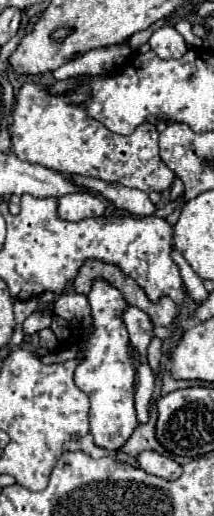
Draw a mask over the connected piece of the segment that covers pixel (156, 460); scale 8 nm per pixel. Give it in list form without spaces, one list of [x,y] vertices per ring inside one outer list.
[[[143,451],[137,455],[137,461],[143,471],[163,477],[163,479],[177,479],[183,471],[175,459],[171,459],[169,455],[163,455],[159,451]]]

